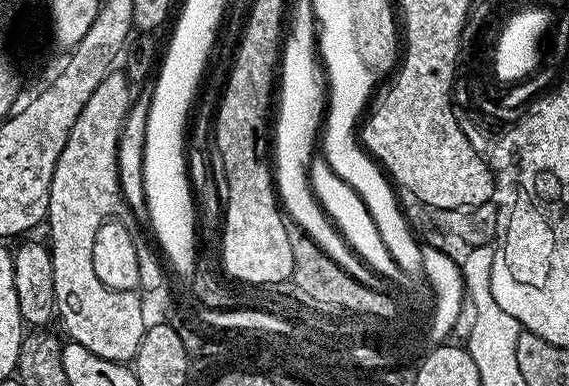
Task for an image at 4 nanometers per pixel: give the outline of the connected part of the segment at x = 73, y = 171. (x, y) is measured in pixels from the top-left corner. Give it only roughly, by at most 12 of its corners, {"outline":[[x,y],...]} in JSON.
{"outline":[[134,83],[91,92],[55,164],[47,245],[68,337],[132,363],[140,293],[94,269],[96,233],[128,219],[117,145]]}

